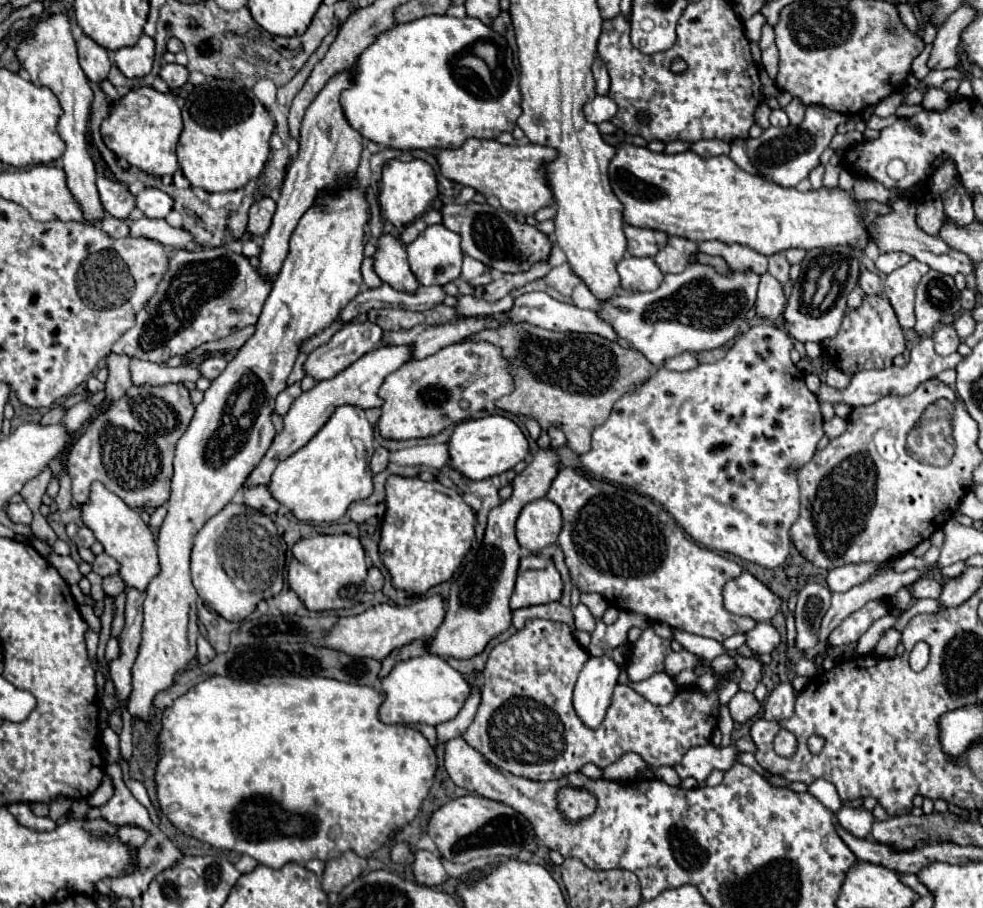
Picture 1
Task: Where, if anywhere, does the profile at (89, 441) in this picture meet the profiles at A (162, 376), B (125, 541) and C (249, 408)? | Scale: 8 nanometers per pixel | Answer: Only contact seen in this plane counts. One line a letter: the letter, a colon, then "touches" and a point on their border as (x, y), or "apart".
A: touches (157, 386)
B: touches (110, 491)
C: touches (174, 453)

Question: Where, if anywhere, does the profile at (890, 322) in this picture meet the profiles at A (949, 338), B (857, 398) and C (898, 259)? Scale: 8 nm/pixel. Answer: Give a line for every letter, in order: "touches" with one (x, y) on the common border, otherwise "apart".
A: apart
B: touches (872, 368)
C: apart

